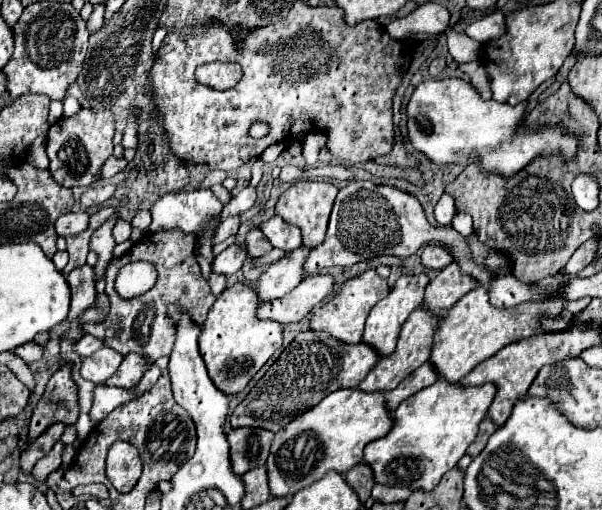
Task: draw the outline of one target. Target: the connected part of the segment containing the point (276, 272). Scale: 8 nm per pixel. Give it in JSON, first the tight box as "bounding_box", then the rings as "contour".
{"bounding_box":[255,246,309,302],"contour":[[[301,246],[293,252],[289,252],[279,262],[271,264],[255,282],[259,302],[275,300],[275,298],[291,292],[303,280],[303,262],[305,262],[307,254],[309,254],[309,248]]]}

